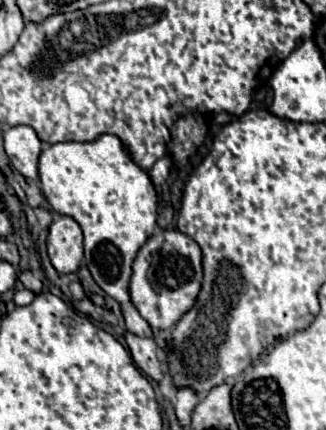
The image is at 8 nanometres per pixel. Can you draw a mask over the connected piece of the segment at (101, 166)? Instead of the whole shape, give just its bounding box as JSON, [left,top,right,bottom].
[38,134,158,336]

